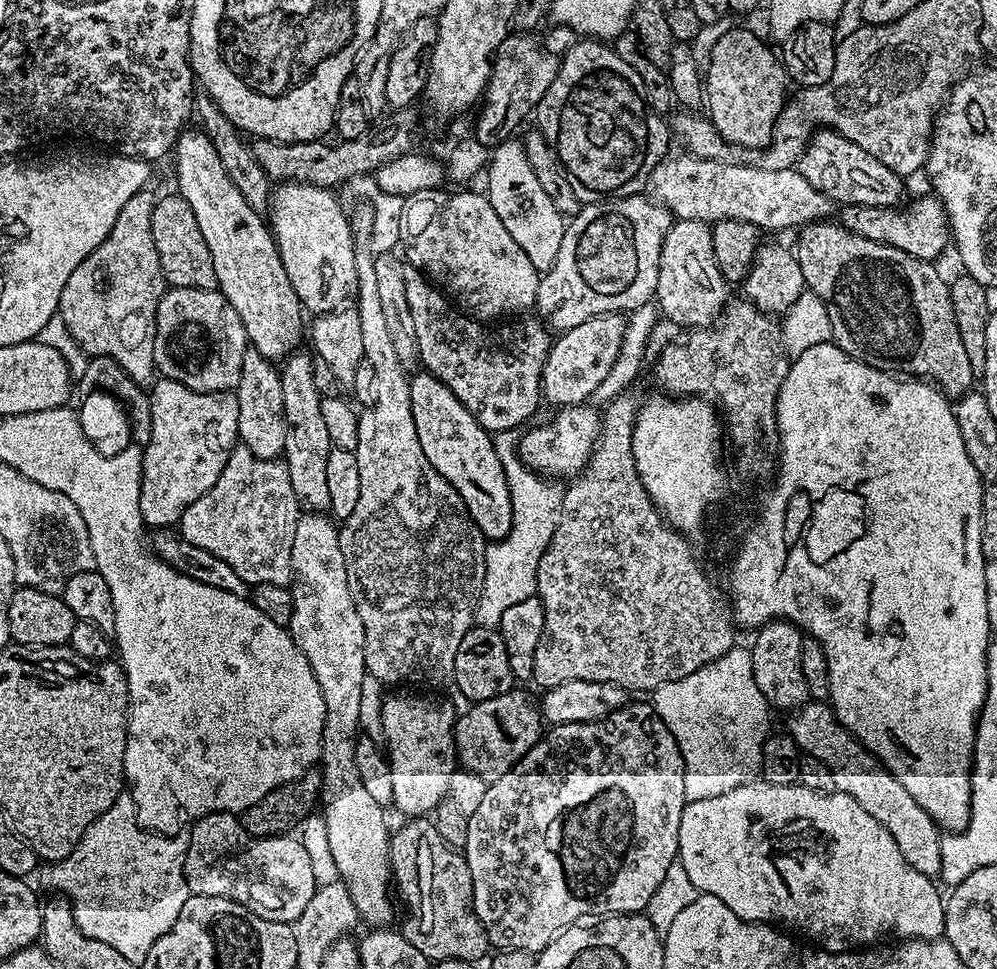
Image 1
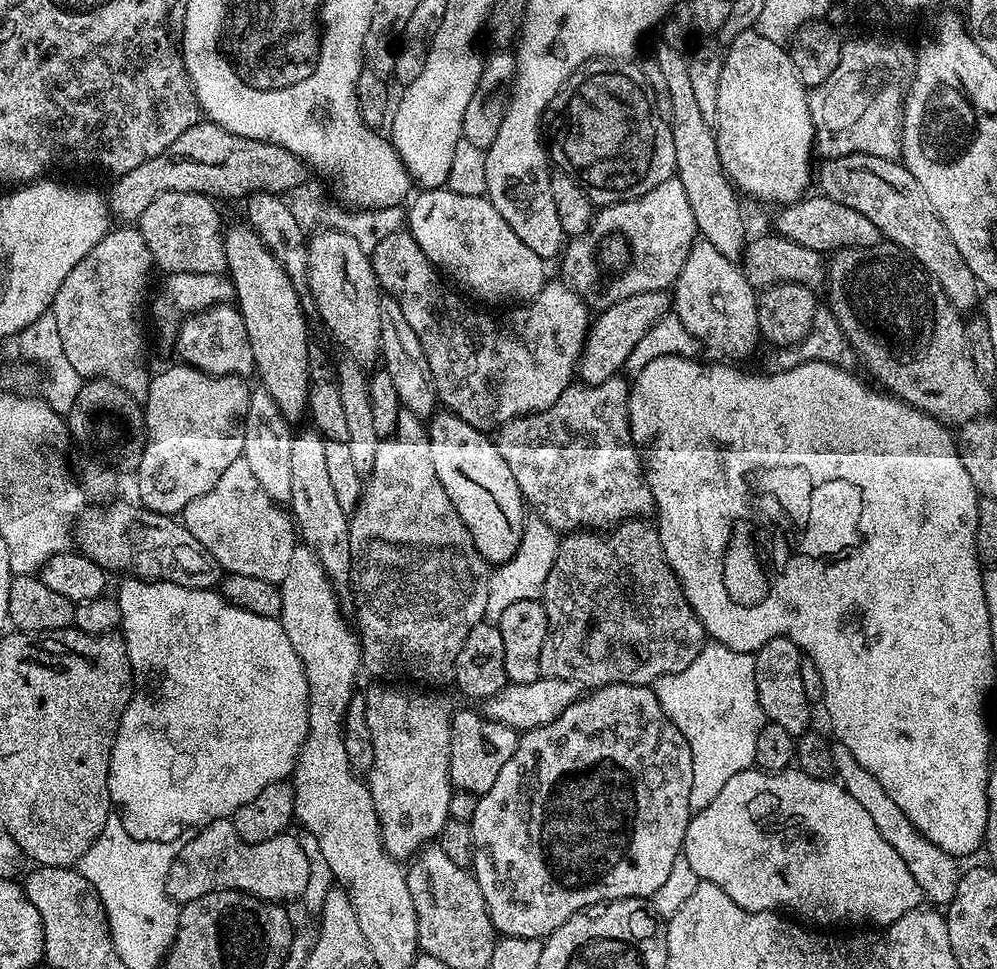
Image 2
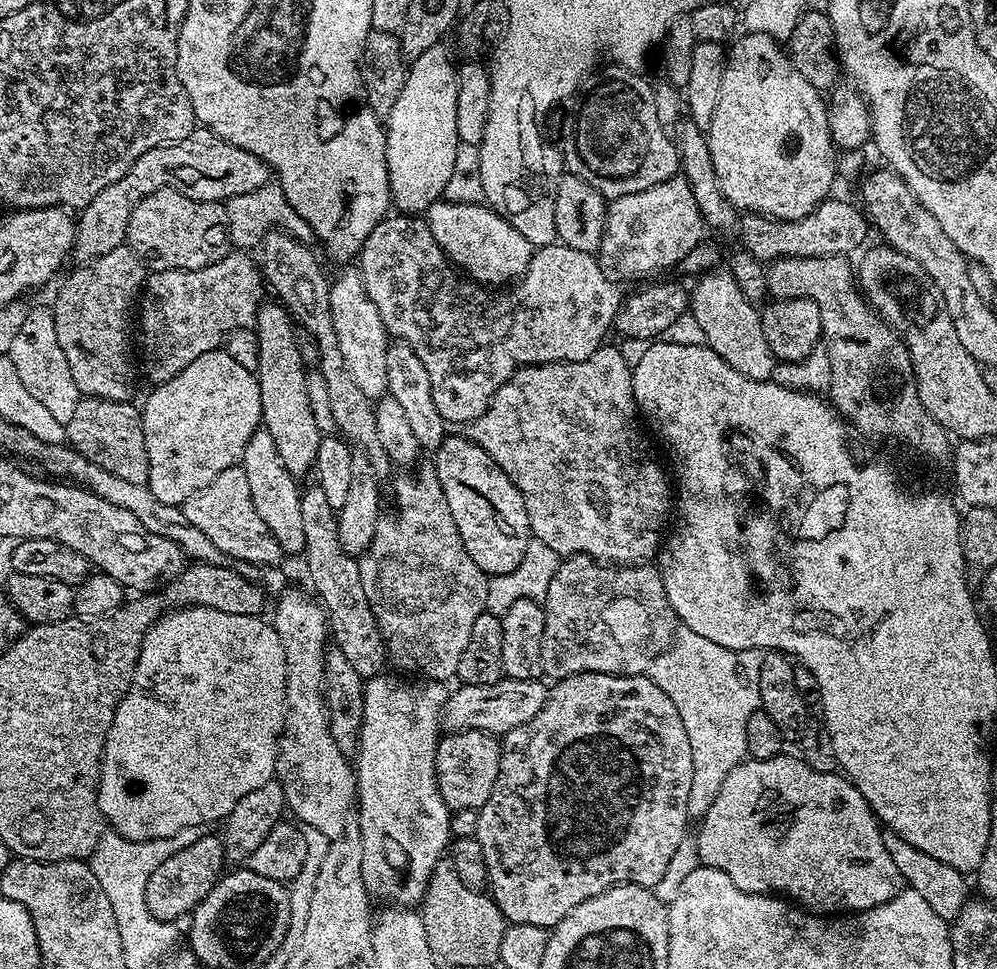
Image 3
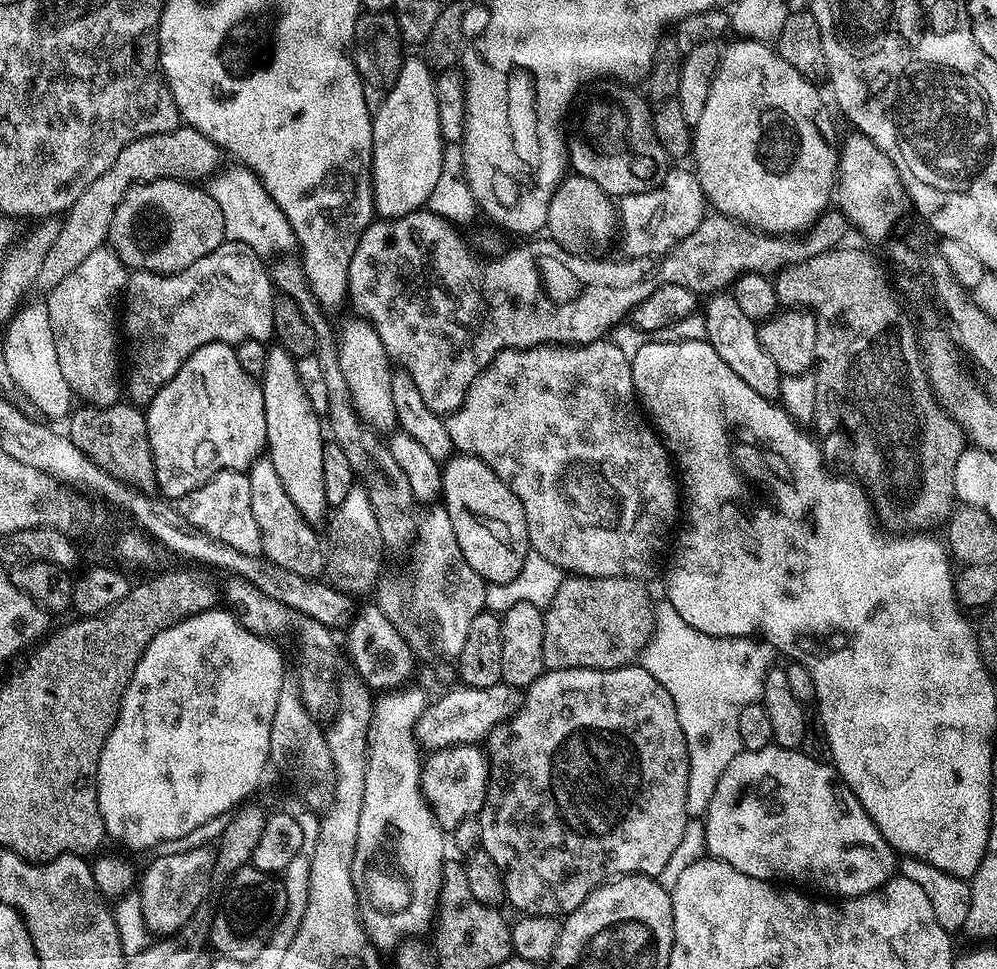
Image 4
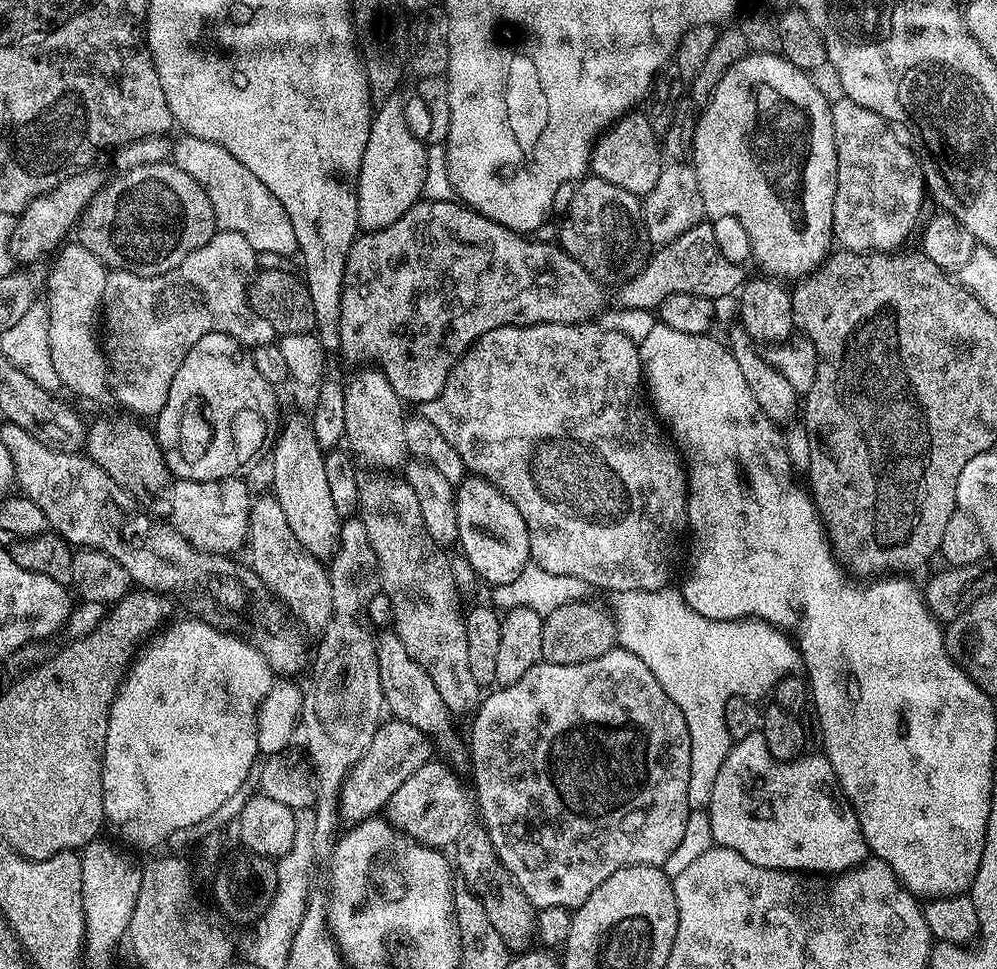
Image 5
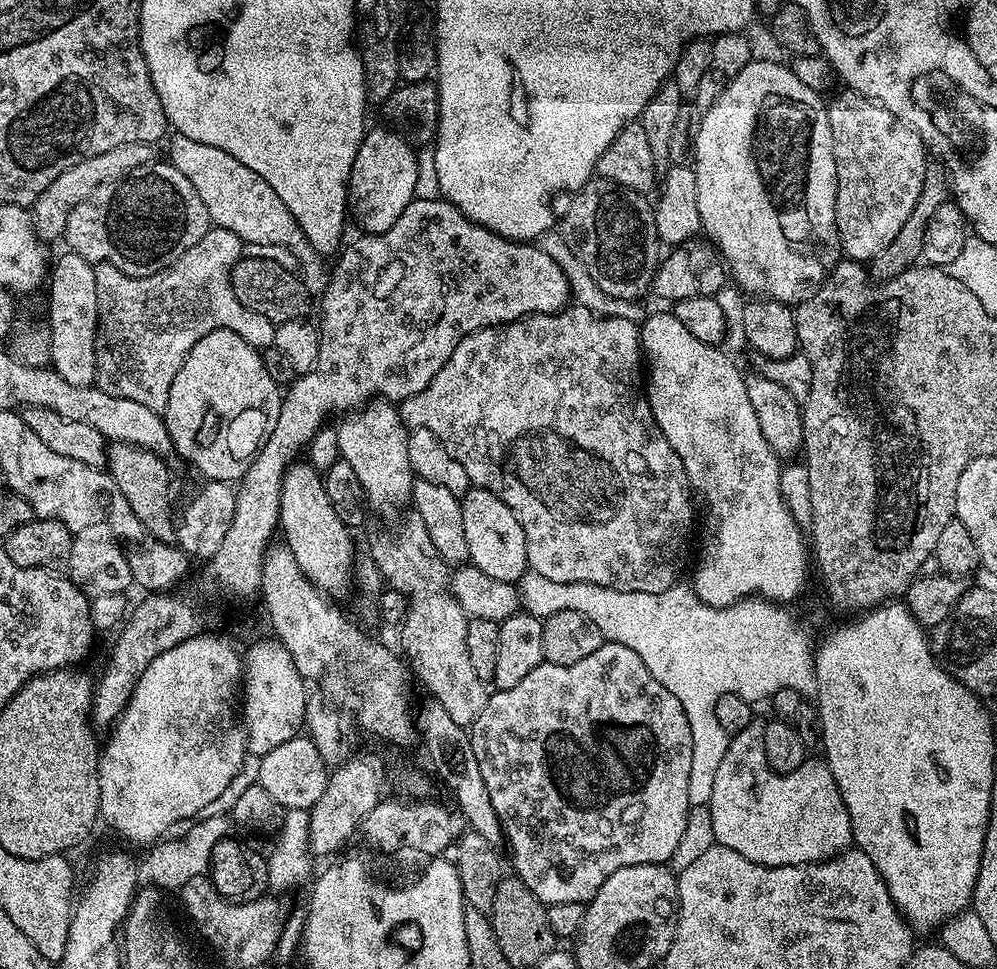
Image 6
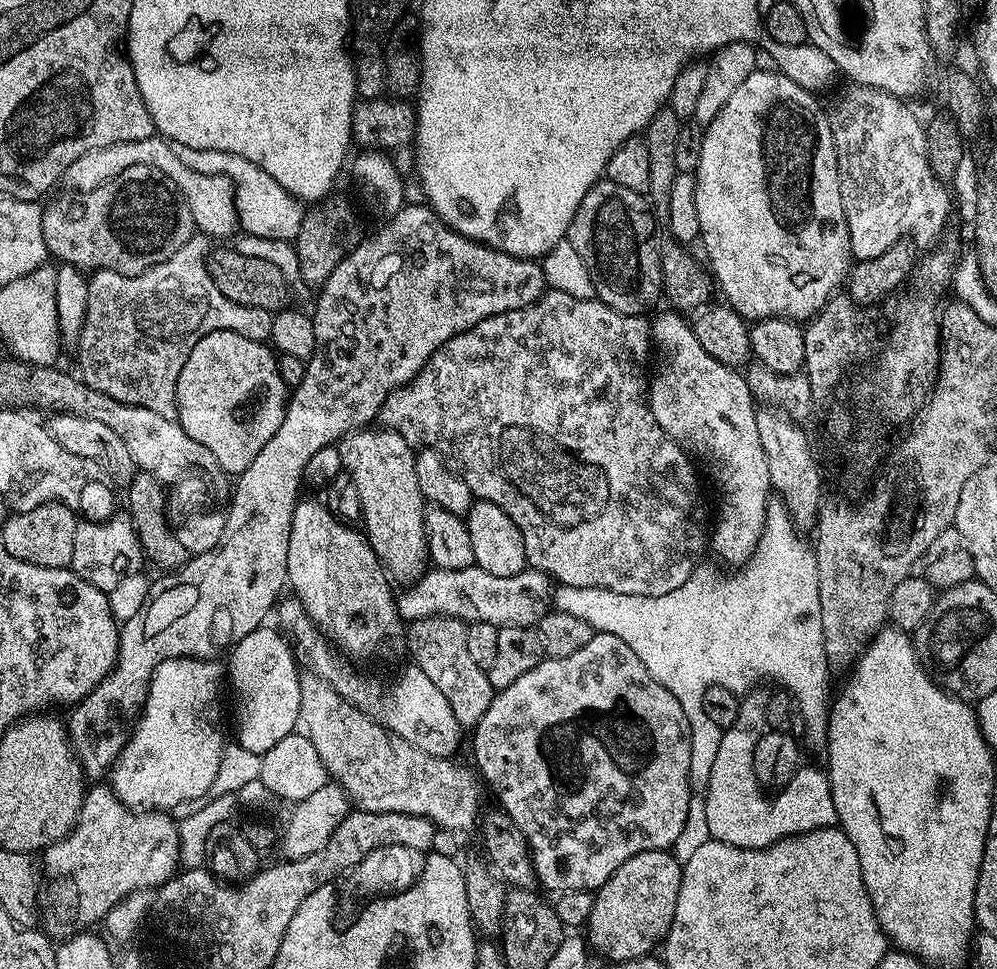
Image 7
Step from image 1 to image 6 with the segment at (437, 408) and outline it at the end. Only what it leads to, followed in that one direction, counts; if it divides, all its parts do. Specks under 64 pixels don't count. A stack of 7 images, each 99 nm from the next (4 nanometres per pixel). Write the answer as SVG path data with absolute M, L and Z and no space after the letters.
M471 487L462 497L462 526L466 529L466 546L471 567L482 570L482 574L490 574L490 578L498 578L507 584L516 584L525 572L529 571L526 554L526 534L522 522L490 490Z

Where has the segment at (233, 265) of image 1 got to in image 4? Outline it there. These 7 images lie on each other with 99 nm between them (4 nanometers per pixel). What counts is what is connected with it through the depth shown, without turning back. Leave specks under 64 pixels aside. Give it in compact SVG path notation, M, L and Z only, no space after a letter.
M283 346L275 347L268 348L265 370L259 377L268 435L266 456L274 470L278 470L278 478L282 478L286 494L290 494L290 502L298 506L298 514L302 514L307 524L320 526L330 512L322 486L322 450L326 443L322 416L310 406L310 398L306 398L306 390L302 390L302 378L298 378L293 355Z

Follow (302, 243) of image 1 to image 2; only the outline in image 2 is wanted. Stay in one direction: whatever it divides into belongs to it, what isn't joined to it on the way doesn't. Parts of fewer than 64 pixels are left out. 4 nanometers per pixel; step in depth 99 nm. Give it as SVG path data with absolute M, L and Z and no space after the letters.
M321 230L307 241L308 283L306 292L312 295L320 320L332 331L332 336L345 348L344 352L357 363L369 366L381 359L380 354L380 297L382 289L376 281L369 253L364 252L358 242L344 231Z

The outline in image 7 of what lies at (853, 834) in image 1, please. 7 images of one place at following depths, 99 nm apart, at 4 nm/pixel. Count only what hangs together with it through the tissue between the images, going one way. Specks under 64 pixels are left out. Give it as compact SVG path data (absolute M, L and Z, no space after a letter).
M744 728L744 732L732 732L724 729L722 742L718 745L718 754L714 757L714 767L710 769L710 782L703 799L706 806L706 821L711 839L738 846L739 848L768 848L780 840L803 838L809 832L819 828L831 828L837 823L836 807L832 797L832 784L828 781L827 771L801 767L792 781L777 791L771 800L754 774L754 746L758 746L756 728Z

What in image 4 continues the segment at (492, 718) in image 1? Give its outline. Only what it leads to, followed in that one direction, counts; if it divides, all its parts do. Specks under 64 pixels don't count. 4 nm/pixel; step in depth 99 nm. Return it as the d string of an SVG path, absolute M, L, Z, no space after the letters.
M456 744L453 748L435 749L429 756L420 770L420 793L441 829L455 830L463 820L479 817L488 793L487 755L477 745Z

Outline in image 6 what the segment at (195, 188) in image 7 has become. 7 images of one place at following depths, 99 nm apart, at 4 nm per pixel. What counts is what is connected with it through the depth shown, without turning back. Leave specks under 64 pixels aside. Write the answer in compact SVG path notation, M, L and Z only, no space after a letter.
M150 144L114 146L114 150L106 150L106 154L86 158L82 162L62 170L62 174L58 174L58 178L54 178L54 182L50 182L50 186L46 186L46 190L42 190L36 203L31 205L32 225L39 239L44 242L59 241L64 234L66 218L70 214L70 210L74 210L74 206L78 206L84 200L91 200L92 193L97 192L104 185L114 184L117 180L125 179L126 170L147 165L153 159L153 157L151 158L152 152L154 152L154 148Z

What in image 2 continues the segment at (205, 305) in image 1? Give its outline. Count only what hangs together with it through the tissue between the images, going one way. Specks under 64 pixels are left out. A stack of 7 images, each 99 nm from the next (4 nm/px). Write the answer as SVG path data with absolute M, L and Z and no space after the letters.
M218 304L188 316L177 332L176 346L180 354L179 359L183 363L213 376L248 378L248 375L255 373L256 363L246 324L239 309L233 305Z

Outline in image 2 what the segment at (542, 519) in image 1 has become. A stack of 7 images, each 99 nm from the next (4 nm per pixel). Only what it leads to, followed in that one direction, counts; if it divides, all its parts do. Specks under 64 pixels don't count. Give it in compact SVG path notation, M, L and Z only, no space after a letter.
M532 518L524 525L522 542L512 558L505 564L495 565L488 577L488 597L486 598L485 617L489 621L499 621L502 610L513 602L540 600L544 595L546 578L550 574L550 566L554 566L554 558L560 549L561 537L555 528L545 520Z

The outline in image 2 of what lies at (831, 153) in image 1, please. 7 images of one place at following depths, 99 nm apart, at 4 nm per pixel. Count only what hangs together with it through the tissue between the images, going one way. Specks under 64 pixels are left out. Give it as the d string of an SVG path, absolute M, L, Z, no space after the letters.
M854 152L845 156L829 156L823 163L814 176L815 183L820 183L819 195L842 202L842 206L850 206L850 210L858 210L858 214L866 214L866 218L878 226L881 237L887 243L916 252L916 256L944 281L947 297L957 312L968 314L975 304L977 307L978 281L975 274L970 266L966 266L966 258L958 254L958 246L954 246L946 226L942 226L934 206L930 206L926 190L918 186L918 178L910 174L903 162L896 158L887 160L874 154Z

